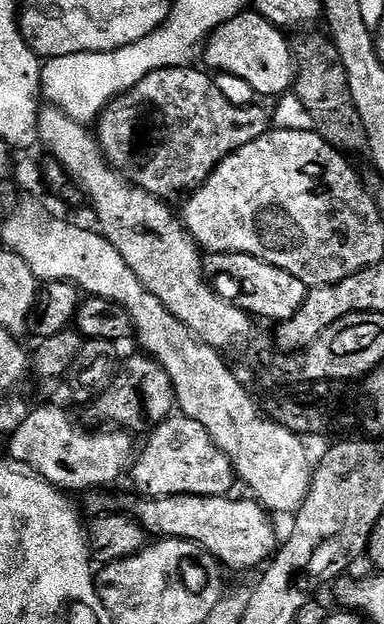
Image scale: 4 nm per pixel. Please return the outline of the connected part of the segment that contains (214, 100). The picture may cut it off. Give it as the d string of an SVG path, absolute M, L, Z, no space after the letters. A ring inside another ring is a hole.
M198 67L185 69L161 69L152 71L136 87L122 93L106 106L96 122L98 146L106 156L106 162L126 180L138 185L154 197L171 199L177 193L189 194L205 183L212 171L230 153L240 151L248 143L260 139L271 128L272 117L258 103L237 105L224 99L214 77Z

